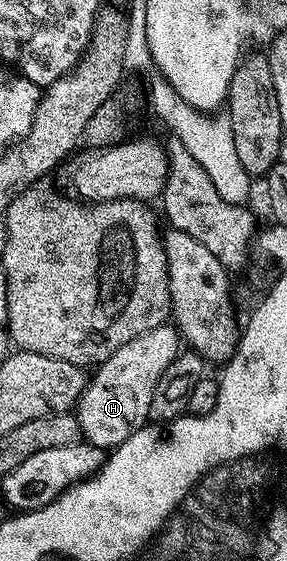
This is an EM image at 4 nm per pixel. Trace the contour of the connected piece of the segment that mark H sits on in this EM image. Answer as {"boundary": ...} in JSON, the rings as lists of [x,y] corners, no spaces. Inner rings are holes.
{"boundary":[[[165,323],[149,333],[138,335],[114,355],[100,363],[91,374],[74,416],[80,420],[80,430],[87,444],[97,445],[105,451],[120,446],[130,435],[149,424],[150,403],[154,391],[173,359],[182,352],[182,337],[177,326]]]}

